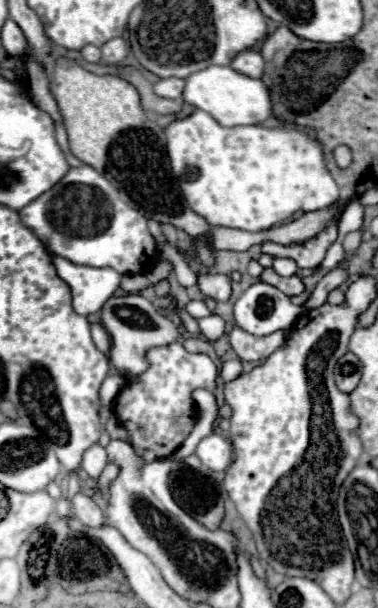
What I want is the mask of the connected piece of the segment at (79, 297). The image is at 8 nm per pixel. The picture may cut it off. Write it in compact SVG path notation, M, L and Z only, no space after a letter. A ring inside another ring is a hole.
M54 256L54 266L60 278L72 288L72 304L74 310L82 316L92 312L100 312L104 302L116 292L120 286L120 274L112 268L92 268L72 264L66 258Z

